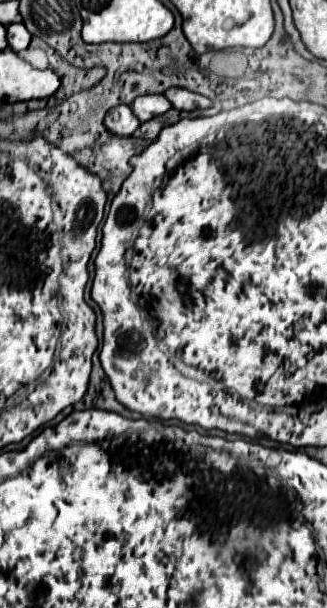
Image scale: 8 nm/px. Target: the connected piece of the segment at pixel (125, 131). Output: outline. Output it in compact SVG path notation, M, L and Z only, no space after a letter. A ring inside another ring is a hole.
M128 105L112 107L104 119L104 127L118 137L130 137L138 129L138 125L140 125L140 121L134 117L134 113Z

